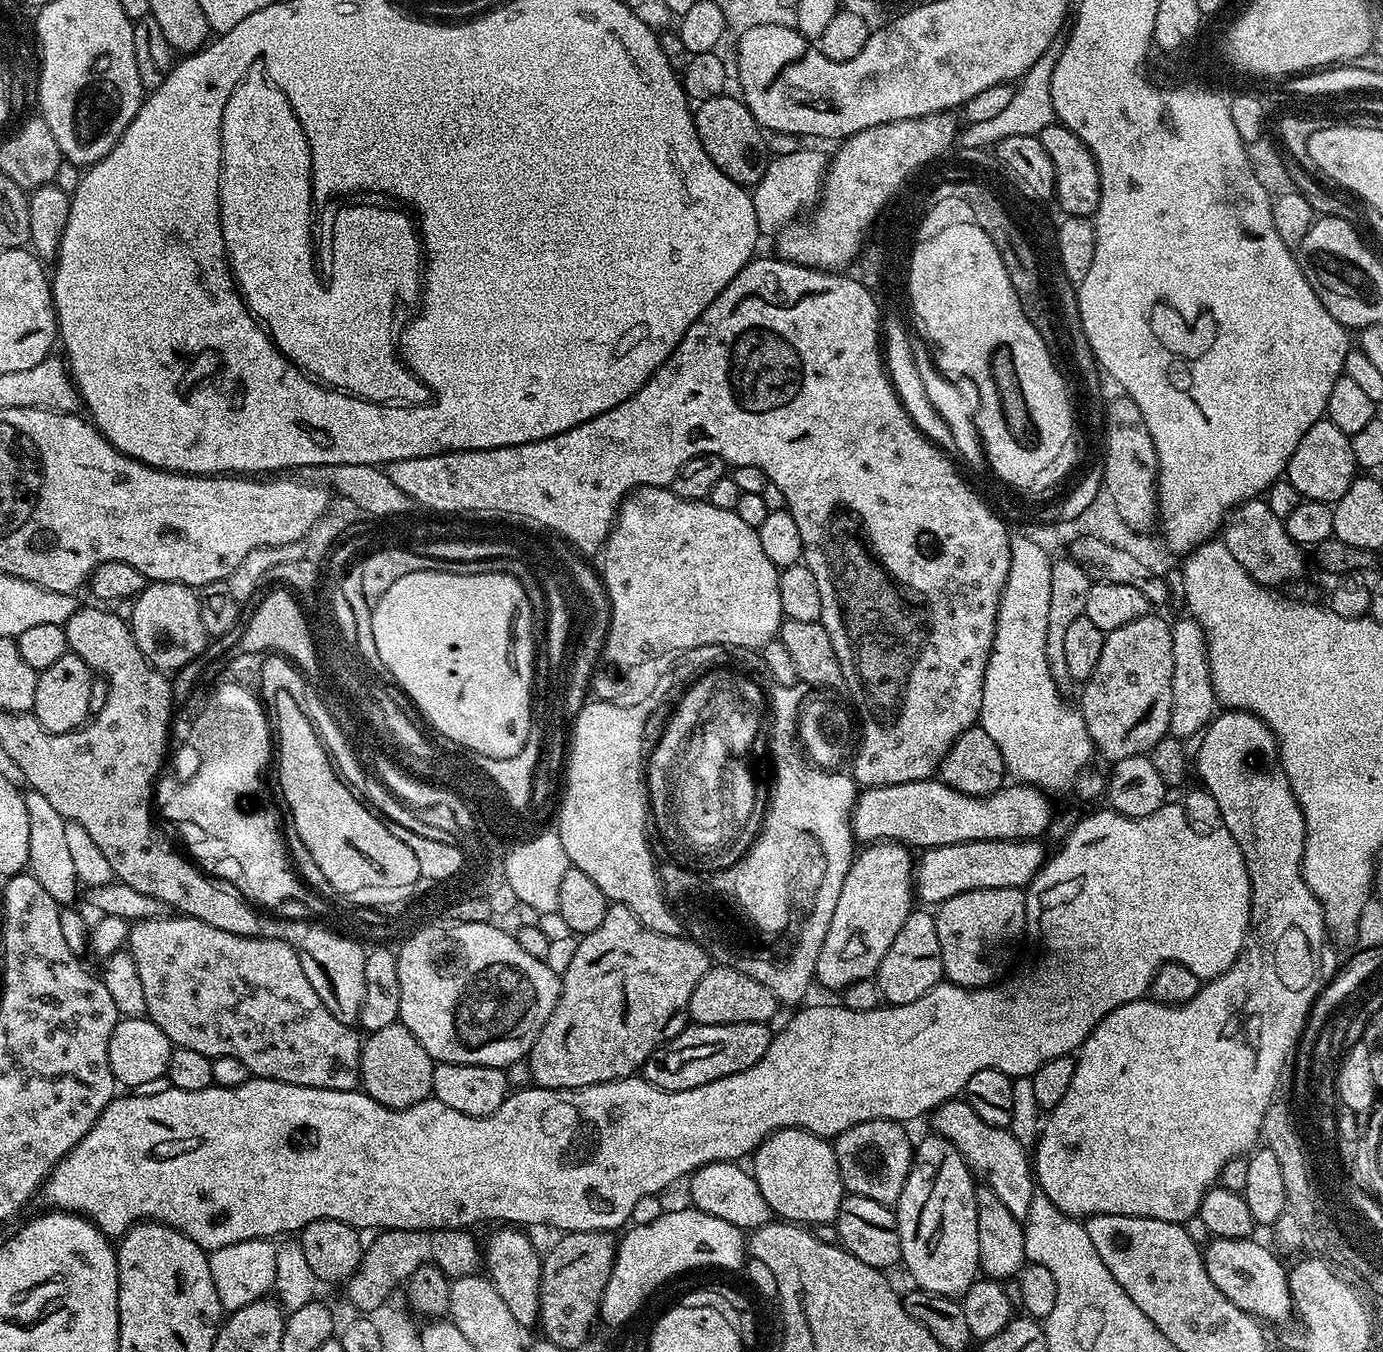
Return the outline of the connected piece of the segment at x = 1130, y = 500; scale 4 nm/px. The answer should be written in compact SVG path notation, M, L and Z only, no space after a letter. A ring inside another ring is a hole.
M1120 394L1117 400L1110 399L1106 404L1106 415L1103 417L1102 433L1104 432L1104 472L1103 489L1110 492L1118 505L1118 511L1126 524L1139 534L1148 534L1158 524L1158 497L1156 494L1156 478L1160 475L1158 454L1154 450L1154 438L1150 438L1150 430L1146 430L1146 418L1142 418L1142 410L1130 397Z

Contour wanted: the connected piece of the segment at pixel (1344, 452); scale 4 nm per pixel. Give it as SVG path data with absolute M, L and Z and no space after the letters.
M1327 418L1319 420L1306 434L1302 434L1302 442L1298 442L1298 450L1288 459L1286 479L1298 490L1301 498L1306 500L1326 500L1335 502L1350 490L1352 481L1356 479L1358 469L1354 462L1354 450L1351 439L1338 430Z

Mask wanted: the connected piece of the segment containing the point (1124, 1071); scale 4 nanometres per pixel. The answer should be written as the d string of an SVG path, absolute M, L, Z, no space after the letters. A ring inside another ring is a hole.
M1224 710L1212 717L1198 741L1200 745L1196 752L1194 748L1195 775L1196 772L1200 775L1205 790L1212 795L1212 800L1220 811L1219 823L1234 838L1234 842L1238 842L1238 850L1242 850L1242 858L1250 874L1252 913L1248 923L1248 936L1244 939L1244 949L1240 951L1234 966L1230 966L1230 970L1222 975L1201 983L1198 994L1194 994L1190 1002L1160 1004L1151 998L1141 998L1123 1004L1118 1006L1118 1010L1110 1010L1110 1014L1106 1014L1102 1022L1094 1026L1094 1030L1080 1045L1075 1057L1074 1082L1070 1082L1066 1098L1062 1098L1062 1102L1058 1102L1058 1106L1047 1113L1034 1148L1034 1179L1039 1191L1068 1216L1087 1218L1098 1214L1126 1214L1138 1218L1158 1218L1175 1224L1184 1224L1191 1216L1193 1219L1200 1211L1202 1198L1219 1181L1220 1171L1226 1166L1226 1162L1236 1156L1251 1153L1257 1147L1267 1108L1278 1096L1276 1087L1280 1084L1284 1063L1297 1051L1300 1037L1304 1035L1304 1026L1308 1023L1308 1014L1312 1011L1312 1003L1316 1001L1322 987L1320 963L1326 947L1326 913L1320 899L1308 889L1304 875L1300 872L1304 858L1306 822L1300 804L1290 790L1286 774L1280 771L1280 750L1276 747L1276 736L1268 729L1268 724L1254 713Z

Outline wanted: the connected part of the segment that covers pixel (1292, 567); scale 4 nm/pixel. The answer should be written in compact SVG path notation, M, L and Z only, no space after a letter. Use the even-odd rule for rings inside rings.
M1267 499L1247 500L1233 508L1222 528L1224 545L1234 554L1238 566L1250 574L1250 578L1265 586L1291 585L1304 576L1304 552L1301 545L1296 544L1284 529L1284 521L1270 510Z

